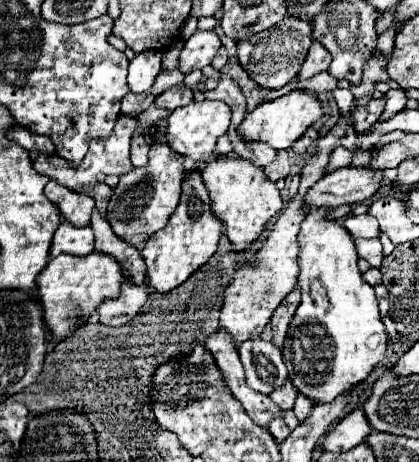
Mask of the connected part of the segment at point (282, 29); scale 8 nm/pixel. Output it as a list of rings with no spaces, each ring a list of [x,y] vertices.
[[[286,16],[278,26],[264,30],[262,34],[254,34],[254,38],[246,42],[238,42],[238,58],[248,76],[260,84],[262,88],[282,88],[298,74],[308,48],[312,44],[312,24],[300,18]]]

